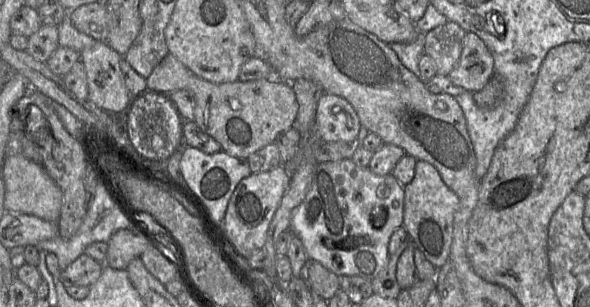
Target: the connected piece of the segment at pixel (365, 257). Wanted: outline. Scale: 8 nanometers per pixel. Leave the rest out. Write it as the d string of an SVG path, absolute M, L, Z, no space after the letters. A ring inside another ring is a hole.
M350 157L339 161L319 163L312 184L292 218L291 230L300 238L310 261L321 263L338 276L360 276L372 280L386 267L390 256L388 252L390 238L403 225L404 197L404 186L391 173L385 176L376 175L368 166L361 167L356 165Z

